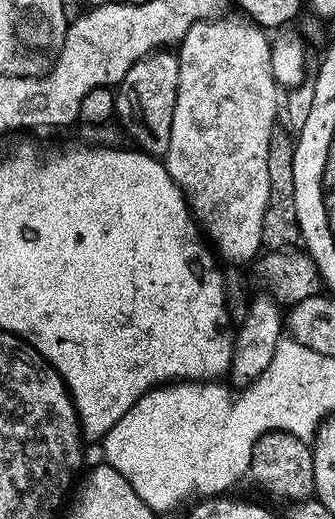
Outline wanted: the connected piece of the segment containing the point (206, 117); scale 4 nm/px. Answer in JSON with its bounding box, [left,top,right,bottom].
[162,19,281,263]

